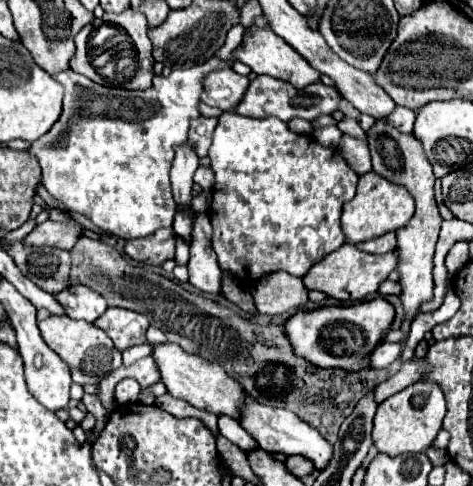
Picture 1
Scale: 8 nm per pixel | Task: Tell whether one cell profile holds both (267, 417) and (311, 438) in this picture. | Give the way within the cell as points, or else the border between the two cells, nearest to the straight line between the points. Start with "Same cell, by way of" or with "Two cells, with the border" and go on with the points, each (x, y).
Same cell, by way of (285, 426)

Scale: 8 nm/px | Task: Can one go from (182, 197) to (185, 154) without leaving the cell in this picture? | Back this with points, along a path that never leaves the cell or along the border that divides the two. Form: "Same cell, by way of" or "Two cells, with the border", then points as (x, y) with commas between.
Same cell, by way of (181, 174)

